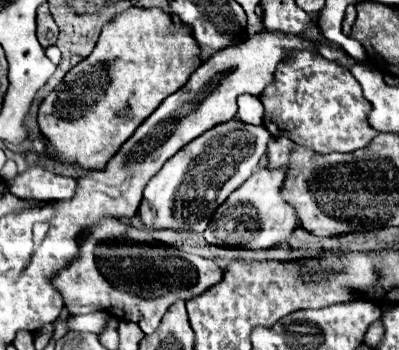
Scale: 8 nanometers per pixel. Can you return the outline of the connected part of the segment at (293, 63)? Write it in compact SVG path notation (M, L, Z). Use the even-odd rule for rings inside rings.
M296 52L296 56L288 56L288 60L284 60L280 68L276 68L272 84L268 84L268 88L264 88L264 92L260 94L260 102L266 110L264 126L272 136L290 138L316 154L356 152L378 134L374 128L368 128L368 112L372 110L372 104L368 104L368 100L362 96L362 88L356 78L348 68L338 62L326 60L318 52Z

